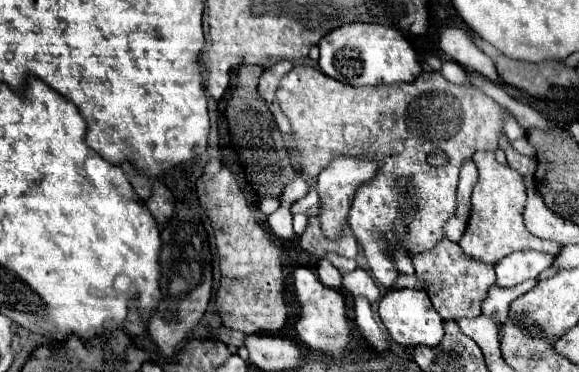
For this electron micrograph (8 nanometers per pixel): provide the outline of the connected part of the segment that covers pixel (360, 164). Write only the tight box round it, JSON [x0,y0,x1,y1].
[317,156,377,238]

